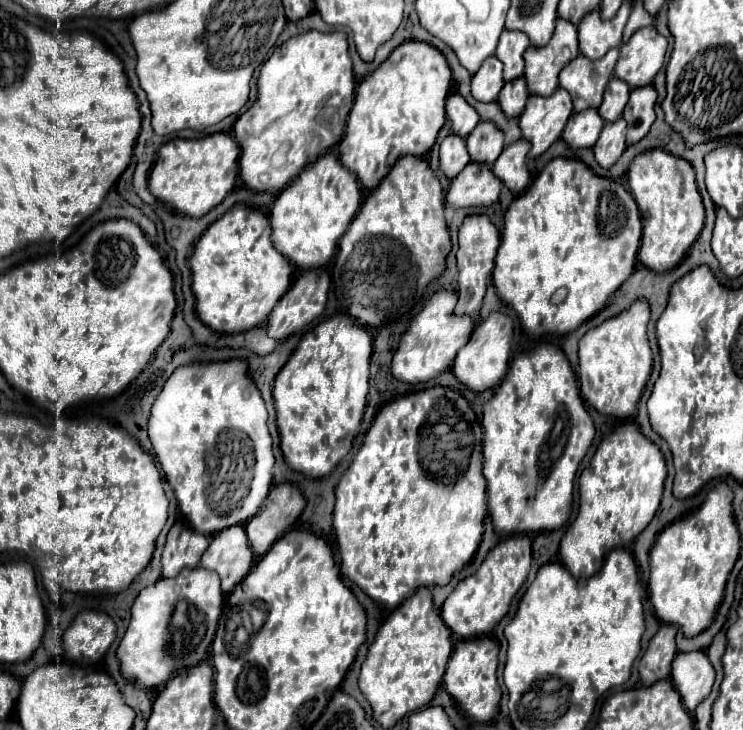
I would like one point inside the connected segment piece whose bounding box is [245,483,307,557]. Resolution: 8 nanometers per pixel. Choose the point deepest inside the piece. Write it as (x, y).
(285, 502)

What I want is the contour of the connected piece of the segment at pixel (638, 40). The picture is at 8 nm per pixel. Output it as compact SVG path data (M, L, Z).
M643 27L619 47L619 61L615 77L629 83L631 89L653 83L655 73L663 67L667 53L667 39L655 27Z

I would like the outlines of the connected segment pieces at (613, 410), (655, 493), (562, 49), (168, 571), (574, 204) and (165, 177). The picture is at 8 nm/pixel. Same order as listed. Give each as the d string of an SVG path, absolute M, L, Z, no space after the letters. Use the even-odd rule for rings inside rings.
M635 301L629 311L601 323L585 333L579 341L579 387L587 405L603 415L633 421L637 401L645 389L645 383L653 369L651 347L647 341L649 305L647 301Z
M623 423L617 427L607 439L601 441L597 447L589 467L581 473L579 485L581 485L581 505L579 505L579 515L577 519L569 525L567 533L561 539L559 545L559 555L563 565L573 573L573 577L591 577L601 569L605 563L605 557L615 549L615 547L627 547L653 519L661 497L663 497L663 487L665 487L665 459L663 453L657 449L655 443L651 443L635 423Z
M557 19L551 41L541 47L525 51L525 81L531 95L549 97L557 89L561 69L579 55L577 27L565 19Z
M175 523L163 549L163 577L177 577L177 573L185 567L195 569L207 545L209 537L195 533L185 523Z
M557 157L557 159L549 161L549 163L543 167L543 171L539 173L539 177L531 183L531 187L529 187L525 193L521 193L521 195L509 205L509 209L507 209L507 213L505 213L505 219L503 219L503 225L505 225L505 227L503 227L503 235L501 235L501 245L499 245L497 259L495 259L495 269L493 269L493 285L495 285L495 291L497 291L499 299L501 299L503 303L507 303L509 307L513 307L515 313L519 315L521 327L523 327L523 331L525 331L527 337L541 337L541 335L547 335L547 333L551 333L551 335L569 335L571 331L575 331L579 325L583 325L587 319L591 319L595 313L599 313L603 307L609 305L611 295L627 281L627 277L633 273L633 269L635 269L635 265L637 265L637 251L639 251L639 247L641 247L641 213L639 213L639 207L637 207L633 195L625 189L623 183L619 183L619 181L609 181L609 179L601 179L601 177L597 177L585 163L575 161L575 159ZM609 193L615 195L615 197L621 201L621 205L625 207L625 211L627 211L627 223L625 223L625 227L623 227L615 237L605 237L605 235L599 231L599 203L601 203L601 197L603 197L603 195L609 195ZM559 287L567 287L567 289L569 289L569 295L567 295L567 301L565 301L563 305L553 305L553 303L551 303L551 295L553 295Z
M215 133L201 141L167 141L149 175L151 193L189 217L203 217L233 191L239 175L239 145L227 133Z

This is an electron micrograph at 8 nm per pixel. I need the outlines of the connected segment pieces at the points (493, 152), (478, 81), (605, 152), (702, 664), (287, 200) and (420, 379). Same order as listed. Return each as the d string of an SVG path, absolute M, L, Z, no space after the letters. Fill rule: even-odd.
M481 121L467 137L465 145L473 163L493 165L503 151L503 133L491 121Z
M489 57L483 61L481 69L471 79L471 93L477 101L495 101L501 87L505 85L501 75L501 63L497 57Z
M623 119L615 121L615 123L607 123L605 129L601 131L601 137L597 141L597 145L593 147L595 159L603 169L609 169L611 165L617 163L617 159L621 157L621 153L625 151L625 131L627 125Z
M705 651L677 653L673 661L671 681L681 695L687 711L695 711L695 707L711 693L715 671L705 655Z
M323 155L283 189L271 209L271 229L275 249L297 269L325 267L335 255L339 239L349 229L361 205L357 175L343 167L335 155Z
M437 291L423 307L423 311L413 317L413 321L409 323L409 331L403 335L393 355L391 373L395 379L405 383L425 383L451 367L457 351L469 341L475 327L475 323L469 317L457 317L453 313L455 303L455 291Z

